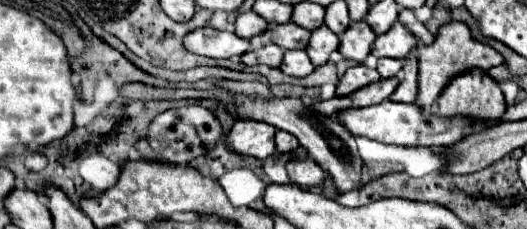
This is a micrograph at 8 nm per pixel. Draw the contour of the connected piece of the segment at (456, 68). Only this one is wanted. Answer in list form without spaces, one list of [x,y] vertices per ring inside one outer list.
[[[444,24],[434,40],[434,44],[418,48],[420,54],[420,78],[418,78],[418,98],[416,104],[422,106],[424,120],[430,120],[432,116],[432,104],[440,96],[440,92],[450,84],[450,80],[458,74],[464,74],[468,70],[484,70],[488,72],[494,66],[502,64],[502,56],[494,52],[490,46],[474,40],[470,36],[470,30],[466,24]]]

